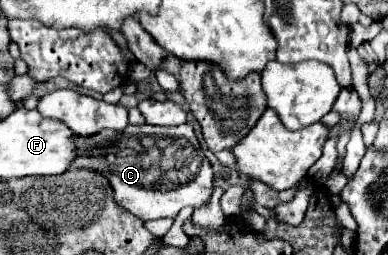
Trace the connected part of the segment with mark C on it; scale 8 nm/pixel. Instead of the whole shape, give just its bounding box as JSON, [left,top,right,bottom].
[70,123,214,219]

